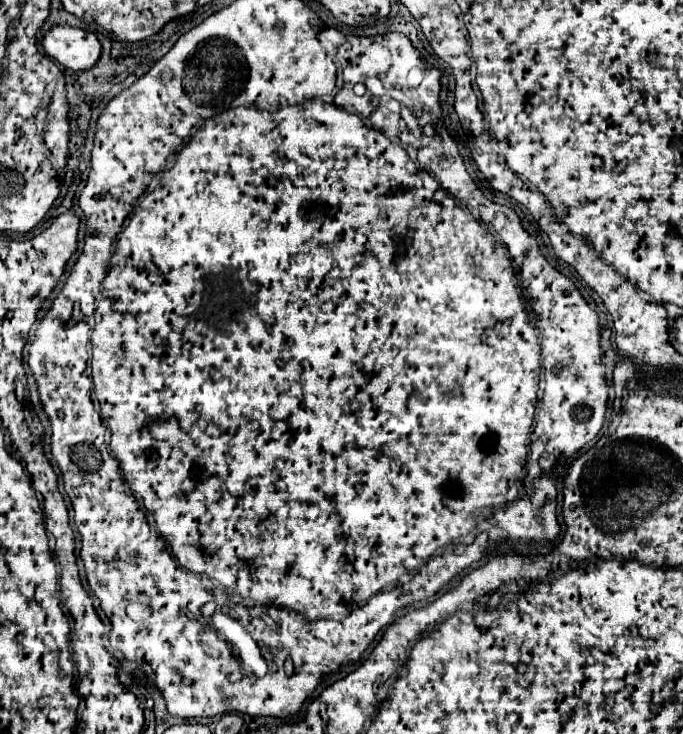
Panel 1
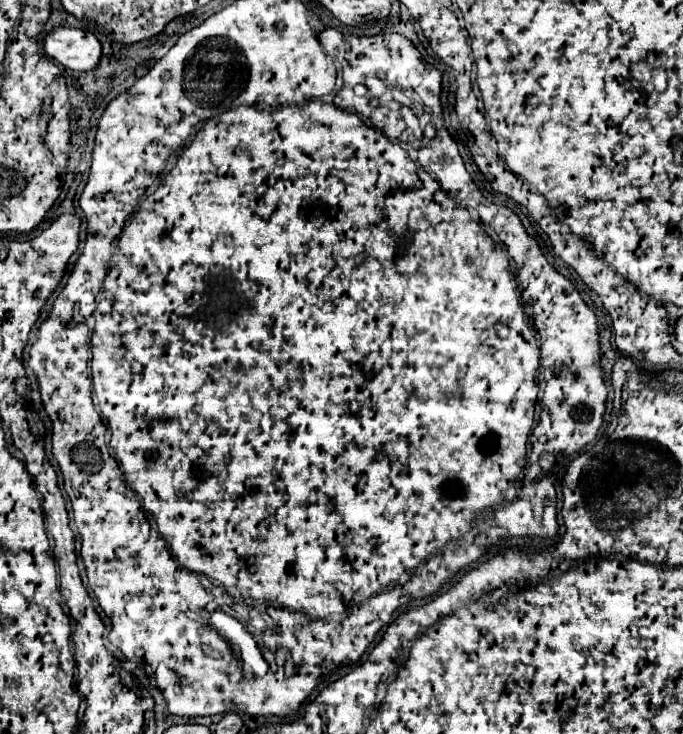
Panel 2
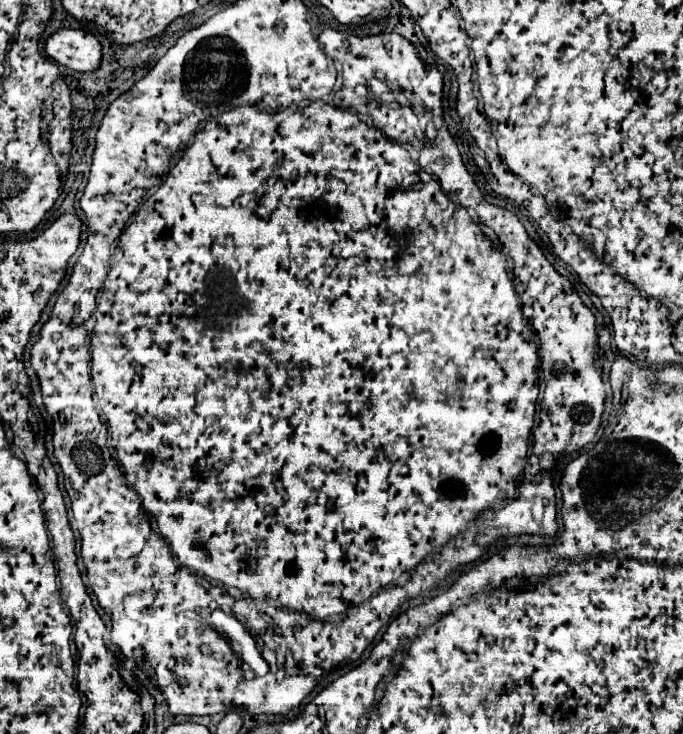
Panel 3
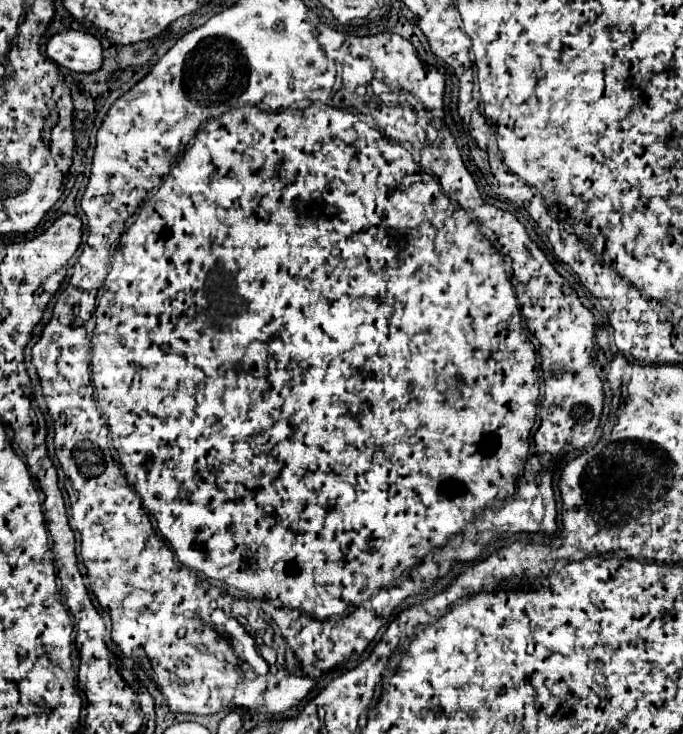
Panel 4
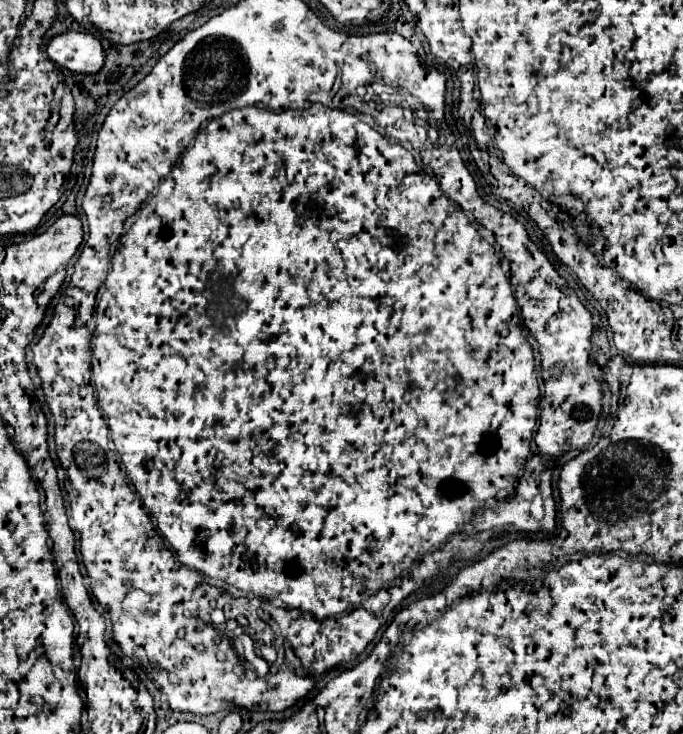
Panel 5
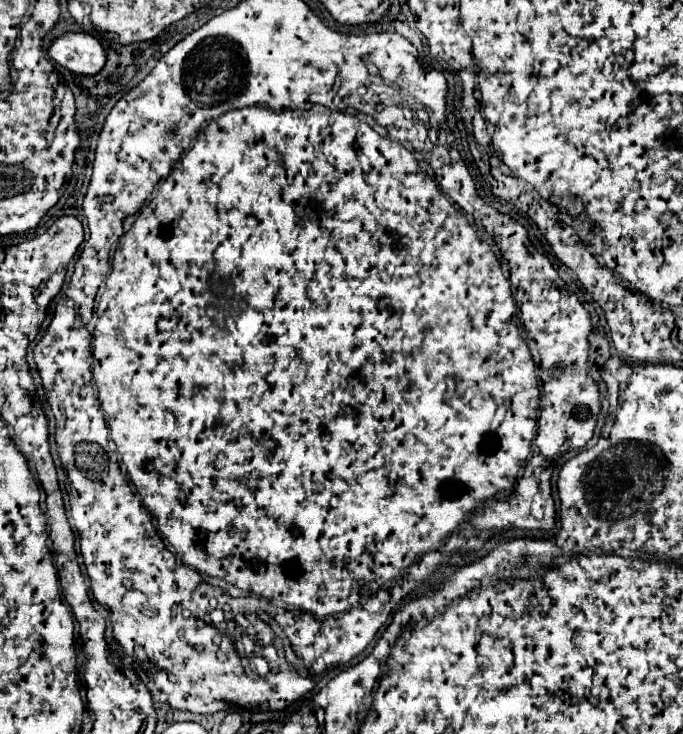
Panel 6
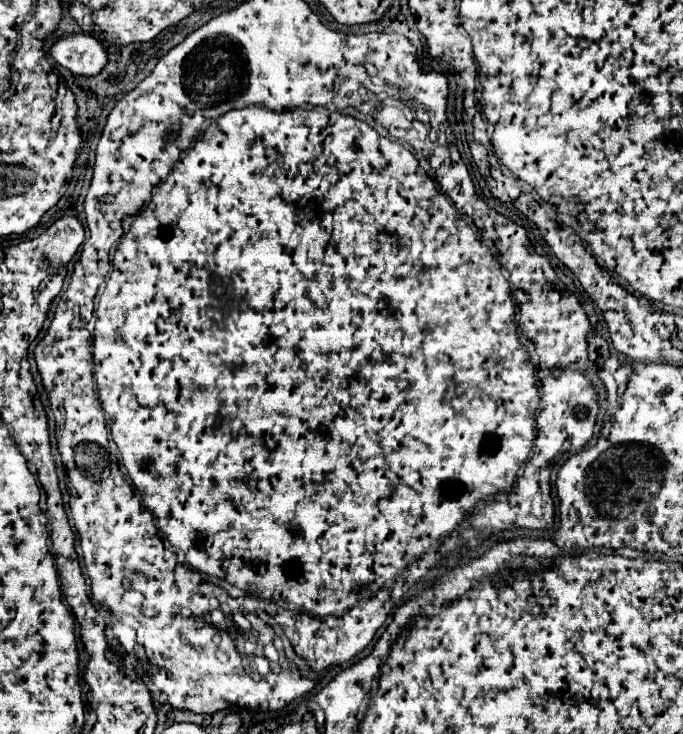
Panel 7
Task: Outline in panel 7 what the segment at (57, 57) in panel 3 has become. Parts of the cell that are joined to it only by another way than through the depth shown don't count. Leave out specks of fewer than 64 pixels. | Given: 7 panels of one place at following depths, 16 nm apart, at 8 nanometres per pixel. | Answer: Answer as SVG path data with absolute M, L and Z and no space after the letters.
M72 34L58 40L52 50L52 58L78 76L96 76L108 64L106 50L90 34Z

